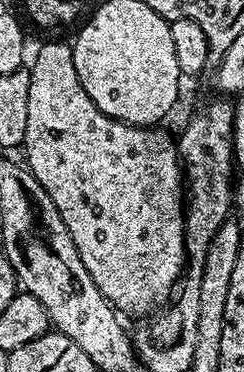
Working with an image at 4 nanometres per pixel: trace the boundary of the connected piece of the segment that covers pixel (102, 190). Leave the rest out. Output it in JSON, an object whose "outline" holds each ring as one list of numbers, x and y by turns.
{"outline":[[45,42,29,68,29,127,25,127,22,144,27,149,26,168,53,199,53,207,57,207,85,271,89,271,97,291,108,303,123,315,158,310,172,296,187,260,187,241,183,237,185,174,176,138,162,133,162,128,127,125,101,112,77,79,68,42]]}

